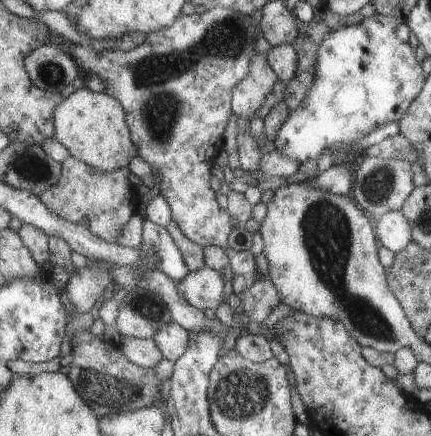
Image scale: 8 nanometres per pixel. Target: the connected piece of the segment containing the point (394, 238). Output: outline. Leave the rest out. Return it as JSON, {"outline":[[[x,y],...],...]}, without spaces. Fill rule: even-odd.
{"outline":[[[390,211],[378,219],[378,238],[390,252],[402,252],[413,241],[413,227],[401,211]]]}

